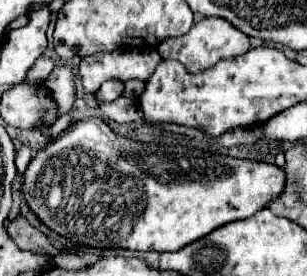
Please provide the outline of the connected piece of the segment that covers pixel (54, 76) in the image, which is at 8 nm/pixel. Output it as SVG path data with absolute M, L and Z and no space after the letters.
M56 67L56 71L50 73L50 77L42 83L42 87L46 87L52 97L58 103L58 115L64 115L72 103L74 103L74 73L70 71L70 67Z

